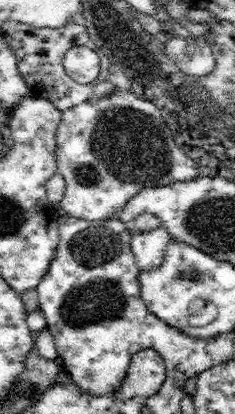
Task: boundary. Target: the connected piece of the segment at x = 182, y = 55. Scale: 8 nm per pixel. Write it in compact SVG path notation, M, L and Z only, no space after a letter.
M167 34L165 55L179 71L189 76L207 75L216 66L211 47L201 37L175 38Z

